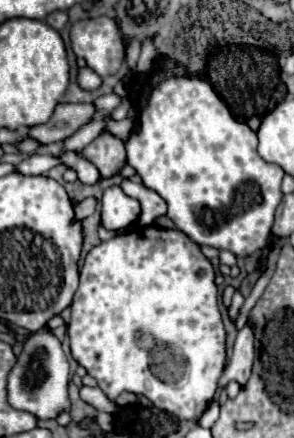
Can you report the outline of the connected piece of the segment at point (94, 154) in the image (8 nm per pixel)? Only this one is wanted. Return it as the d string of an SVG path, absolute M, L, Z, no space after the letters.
M102 130L98 134L98 138L94 138L84 150L78 152L82 158L86 158L88 162L92 162L98 172L100 172L100 180L118 176L120 170L128 164L126 162L126 148L124 142L114 136L108 130Z

